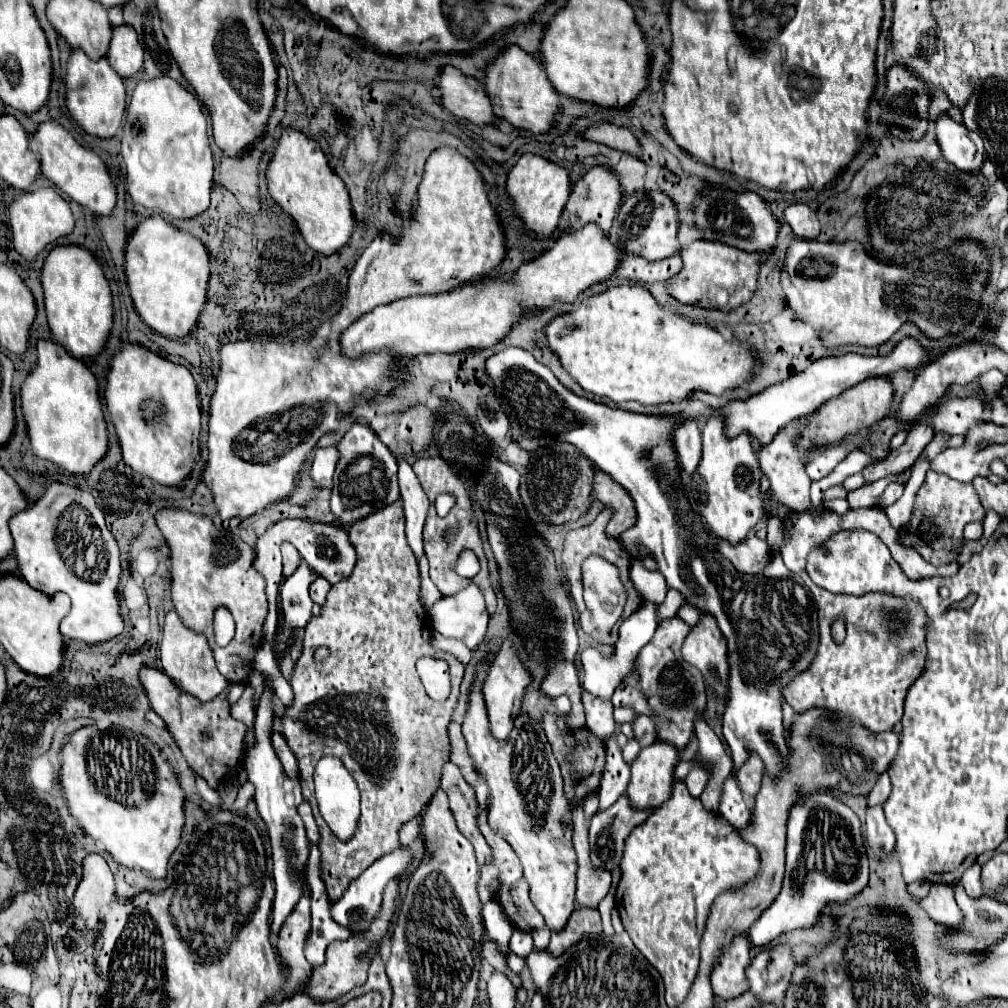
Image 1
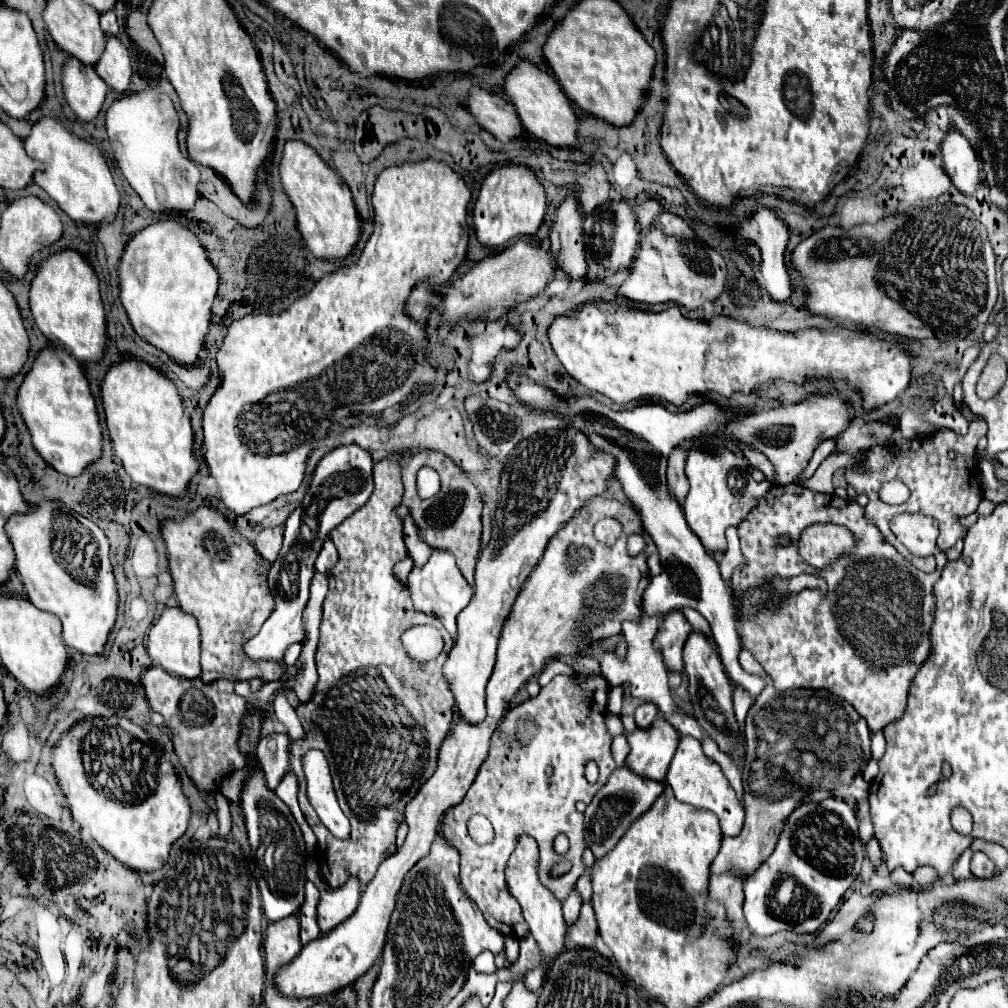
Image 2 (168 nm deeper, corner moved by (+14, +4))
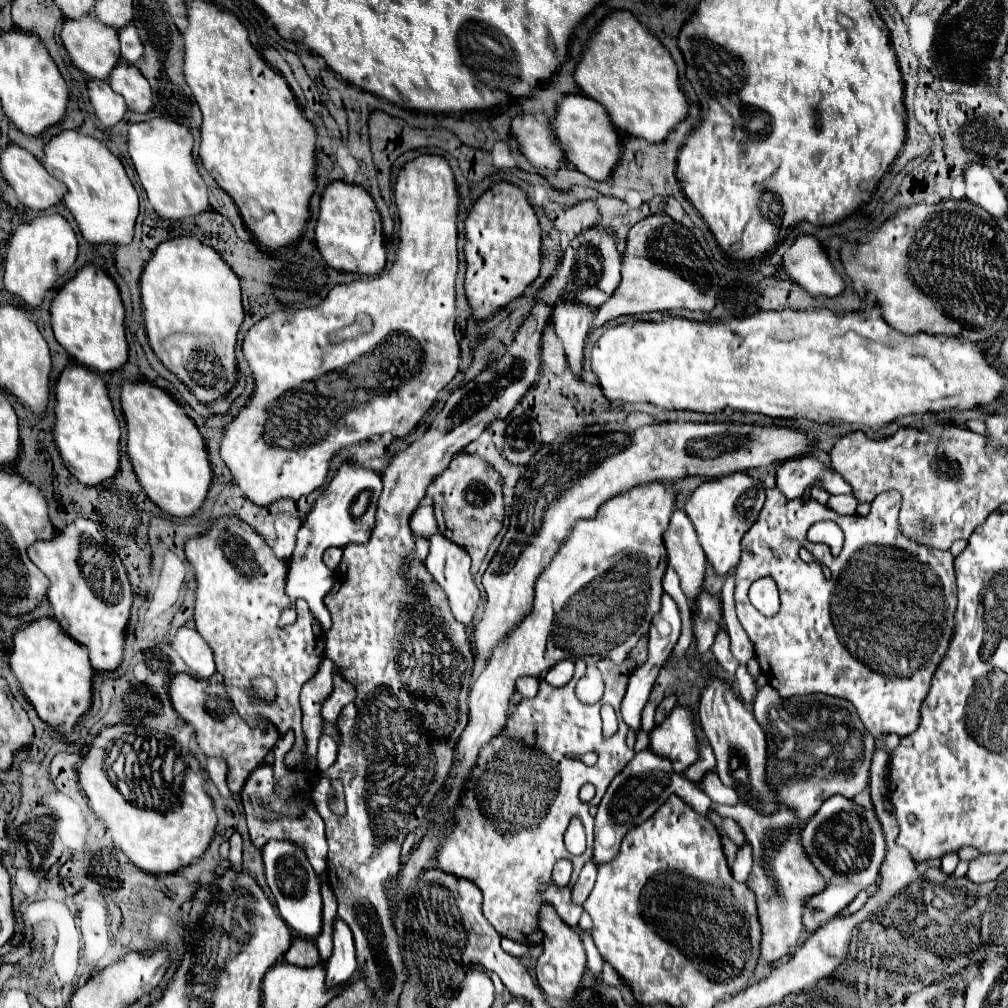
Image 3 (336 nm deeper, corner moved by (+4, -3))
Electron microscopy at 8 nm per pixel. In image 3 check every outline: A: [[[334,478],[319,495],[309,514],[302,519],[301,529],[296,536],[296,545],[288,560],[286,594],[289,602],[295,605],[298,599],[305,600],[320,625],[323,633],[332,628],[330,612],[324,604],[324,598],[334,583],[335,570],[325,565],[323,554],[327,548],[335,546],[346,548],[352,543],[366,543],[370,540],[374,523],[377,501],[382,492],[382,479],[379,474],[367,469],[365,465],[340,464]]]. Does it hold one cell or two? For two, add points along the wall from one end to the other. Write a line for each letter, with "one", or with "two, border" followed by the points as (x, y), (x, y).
A: one

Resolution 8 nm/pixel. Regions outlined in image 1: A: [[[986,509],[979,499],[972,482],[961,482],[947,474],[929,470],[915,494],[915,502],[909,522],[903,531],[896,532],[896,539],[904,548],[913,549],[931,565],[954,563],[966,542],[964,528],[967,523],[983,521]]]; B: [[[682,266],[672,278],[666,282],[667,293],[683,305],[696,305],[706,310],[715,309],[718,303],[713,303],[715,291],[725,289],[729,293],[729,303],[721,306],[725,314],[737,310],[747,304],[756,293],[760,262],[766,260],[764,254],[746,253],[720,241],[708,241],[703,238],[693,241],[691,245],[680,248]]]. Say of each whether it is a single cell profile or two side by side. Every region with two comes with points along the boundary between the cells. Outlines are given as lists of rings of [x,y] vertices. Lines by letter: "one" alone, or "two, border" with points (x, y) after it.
A: one
B: one

